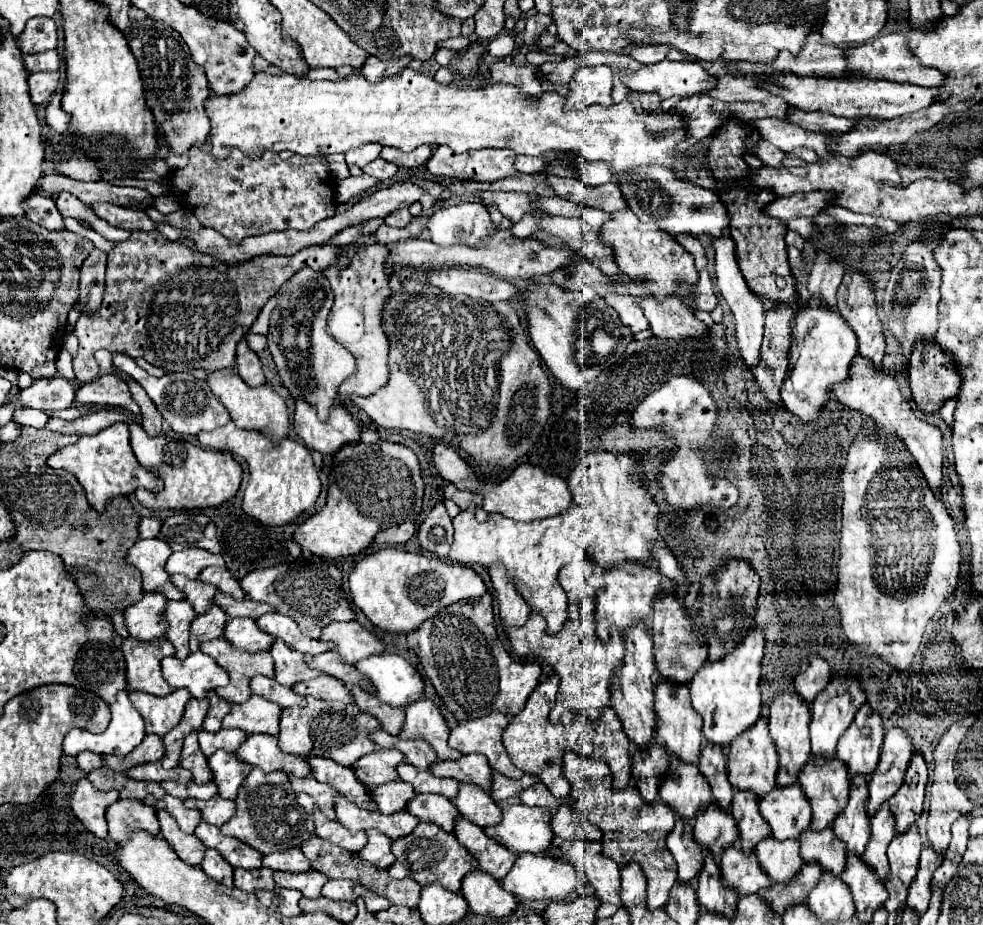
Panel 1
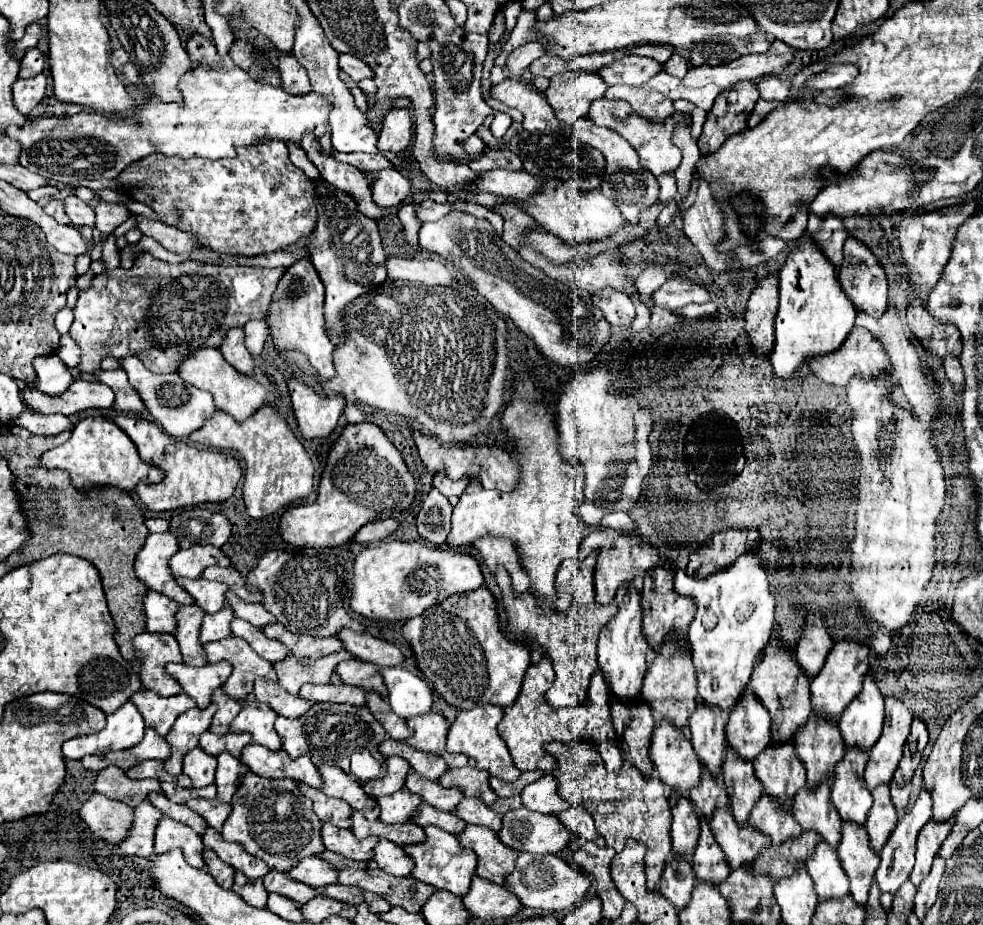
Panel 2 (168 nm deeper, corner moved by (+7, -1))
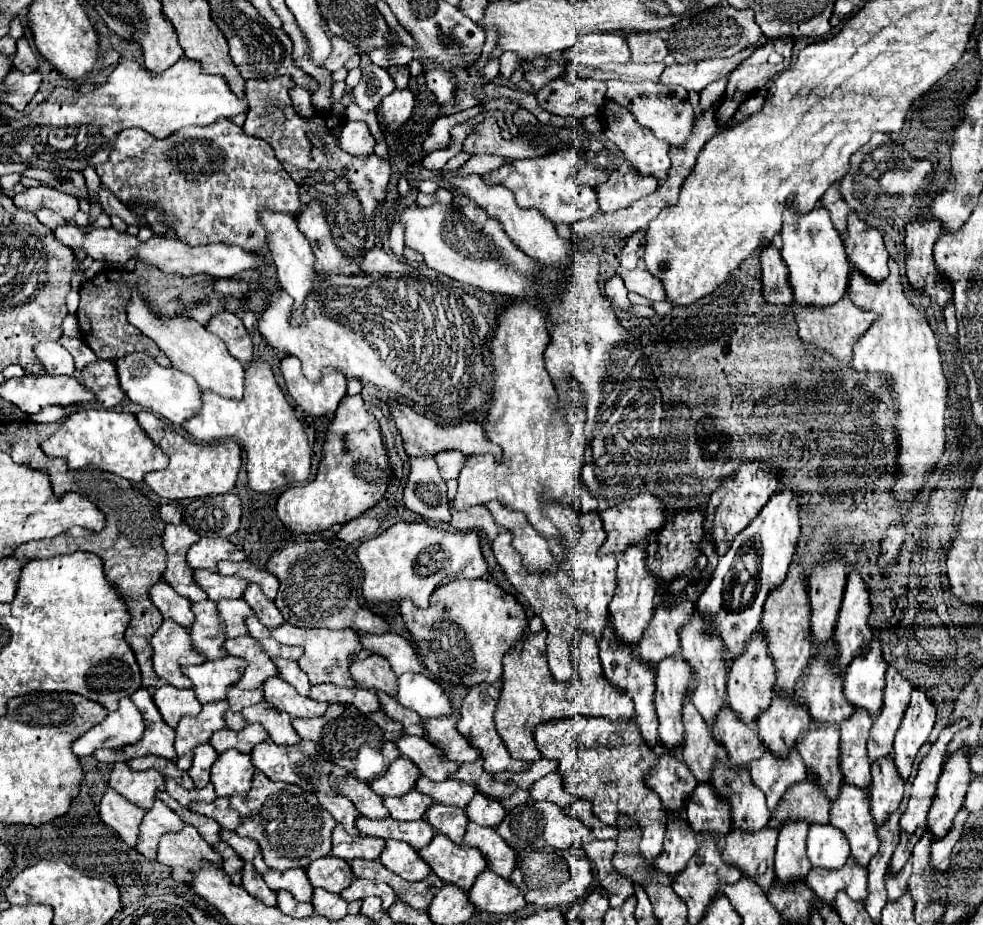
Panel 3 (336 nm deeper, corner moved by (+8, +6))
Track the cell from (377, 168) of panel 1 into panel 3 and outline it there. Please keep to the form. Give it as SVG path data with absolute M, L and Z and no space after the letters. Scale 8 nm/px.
M346 122L340 132L340 148L346 152L352 152L354 156L368 156L374 152L374 136L368 130L366 122Z

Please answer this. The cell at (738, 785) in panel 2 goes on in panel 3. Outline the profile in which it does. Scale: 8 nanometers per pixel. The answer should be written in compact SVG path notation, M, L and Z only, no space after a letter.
M724 704L712 724L714 738L724 744L728 750L730 762L734 766L746 766L750 768L750 762L754 758L760 758L764 752L764 744L756 740L756 722L744 724L728 704Z

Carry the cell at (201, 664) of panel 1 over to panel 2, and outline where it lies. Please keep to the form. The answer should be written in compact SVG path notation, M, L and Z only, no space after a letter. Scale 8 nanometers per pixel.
M167 663L167 673L181 685L181 689L197 703L199 709L205 709L211 703L211 693L221 687L231 675L231 663L207 663L205 667L189 667L185 663Z

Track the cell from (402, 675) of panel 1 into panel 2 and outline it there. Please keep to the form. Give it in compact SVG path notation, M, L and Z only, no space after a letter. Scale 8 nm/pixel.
M381 667L379 669L387 691L391 709L407 719L413 715L423 715L433 705L433 689L415 673L405 667Z

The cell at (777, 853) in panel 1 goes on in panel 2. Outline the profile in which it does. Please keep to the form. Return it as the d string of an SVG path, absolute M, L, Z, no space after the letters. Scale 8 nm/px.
M761 797L749 817L751 827L771 839L771 845L781 845L787 839L801 835L801 825L793 819L791 811L781 811L769 797Z

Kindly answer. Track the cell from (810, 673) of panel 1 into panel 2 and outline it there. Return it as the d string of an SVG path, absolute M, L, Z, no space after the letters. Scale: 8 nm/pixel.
M809 613L805 621L803 637L795 647L795 661L805 671L807 677L813 679L821 671L831 647L833 647L833 641L825 631L821 615Z

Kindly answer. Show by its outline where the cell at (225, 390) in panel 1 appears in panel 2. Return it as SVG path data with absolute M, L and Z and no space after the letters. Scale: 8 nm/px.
M199 349L197 353L189 355L189 357L181 363L181 367L179 367L177 373L179 373L181 379L185 379L187 383L191 383L191 385L195 385L195 387L199 387L199 389L207 389L207 391L213 395L213 399L215 399L215 407L217 407L219 411L229 413L229 415L231 415L233 419L237 419L237 421L251 417L255 411L259 411L259 409L265 407L265 405L273 405L273 399L271 399L271 395L267 393L267 389L265 389L263 385L259 385L253 377L245 377L245 375L237 373L237 371L223 359L221 351L217 351L217 349Z

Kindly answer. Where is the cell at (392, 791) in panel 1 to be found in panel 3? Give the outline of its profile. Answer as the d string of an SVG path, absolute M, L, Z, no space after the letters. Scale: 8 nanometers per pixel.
M410 790L406 796L390 796L384 798L384 806L388 808L390 816L396 820L420 820L424 812L432 806L432 798L420 794L418 790Z

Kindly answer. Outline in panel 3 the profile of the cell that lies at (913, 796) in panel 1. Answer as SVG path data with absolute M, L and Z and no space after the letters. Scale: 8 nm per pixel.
M914 688L904 720L894 738L894 764L904 780L908 780L914 756L928 740L936 718L936 708L924 690Z

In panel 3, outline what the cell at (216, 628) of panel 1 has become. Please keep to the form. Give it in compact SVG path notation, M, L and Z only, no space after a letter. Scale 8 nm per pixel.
M238 598L238 600L220 600L218 602L218 612L220 618L226 622L226 636L228 638L238 638L246 636L246 618L252 616L252 608L248 608L248 602Z

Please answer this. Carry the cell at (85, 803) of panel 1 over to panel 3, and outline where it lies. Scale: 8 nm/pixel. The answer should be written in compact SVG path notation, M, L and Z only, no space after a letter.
M110 788L100 802L100 818L104 824L112 826L128 846L136 846L140 824L144 818L142 808L136 808L136 804L124 800L118 792L112 792Z

